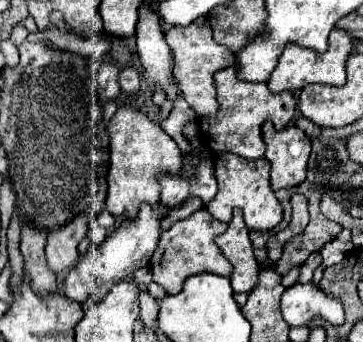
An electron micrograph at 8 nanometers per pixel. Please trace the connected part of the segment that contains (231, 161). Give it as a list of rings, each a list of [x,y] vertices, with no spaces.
[[[216,153],[214,167],[216,167],[216,179],[218,179],[218,193],[206,205],[206,209],[214,219],[228,223],[232,217],[232,209],[240,207],[244,211],[244,223],[248,229],[268,231],[282,221],[282,205],[276,199],[274,191],[270,189],[270,183],[268,183],[270,163],[266,163],[264,157],[250,161],[234,153]]]

